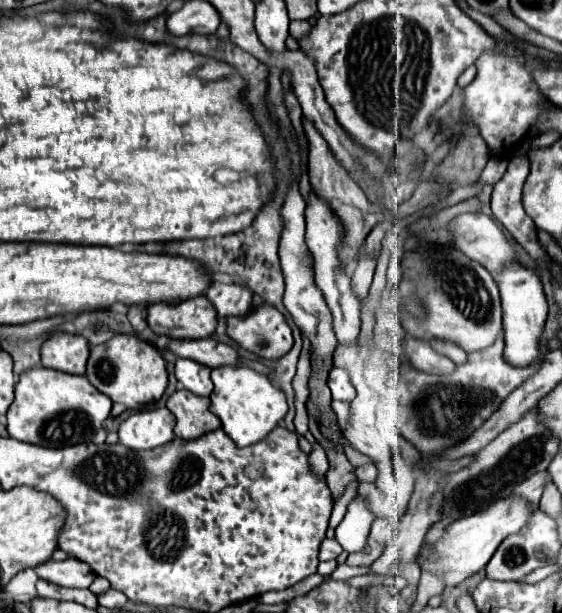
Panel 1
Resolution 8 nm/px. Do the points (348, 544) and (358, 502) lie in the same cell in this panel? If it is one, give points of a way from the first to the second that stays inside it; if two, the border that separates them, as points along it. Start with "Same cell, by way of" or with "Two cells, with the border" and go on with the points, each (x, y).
Same cell, by way of (355, 523)

